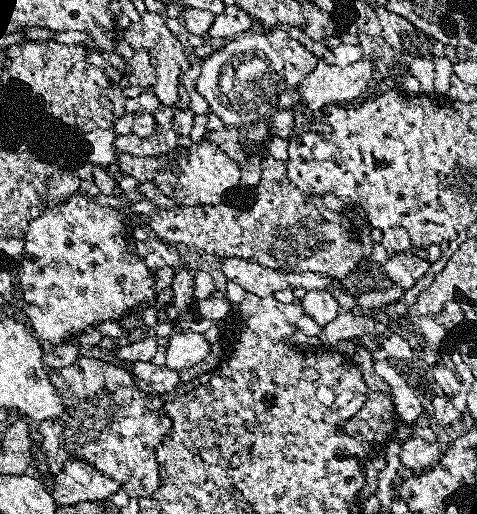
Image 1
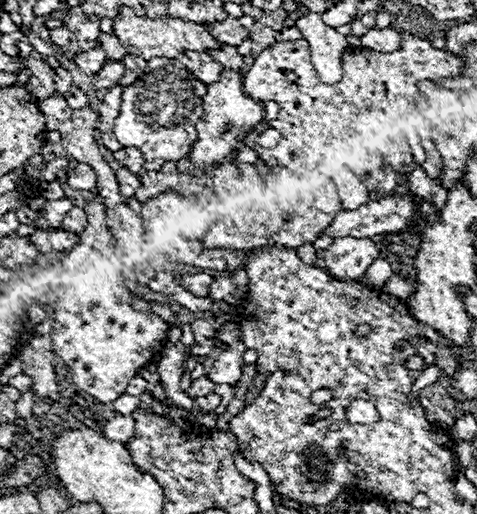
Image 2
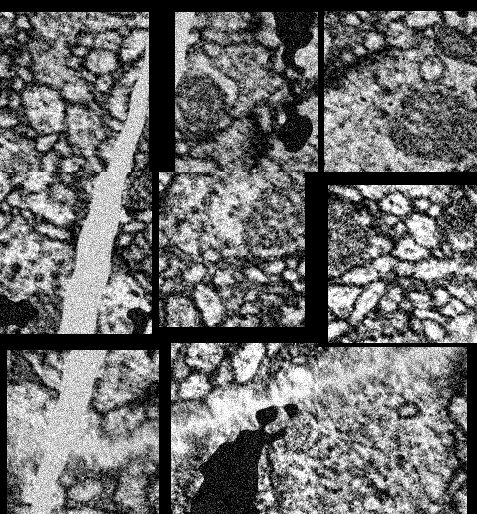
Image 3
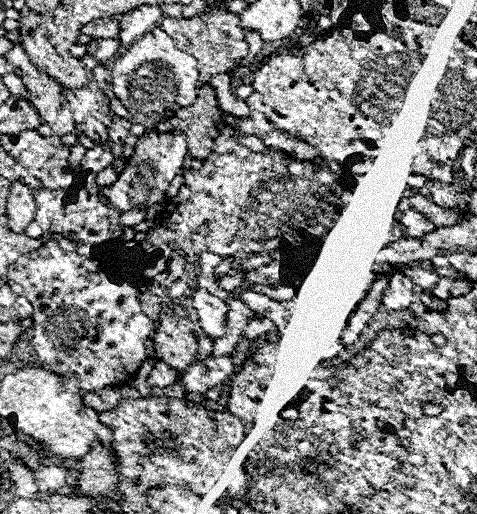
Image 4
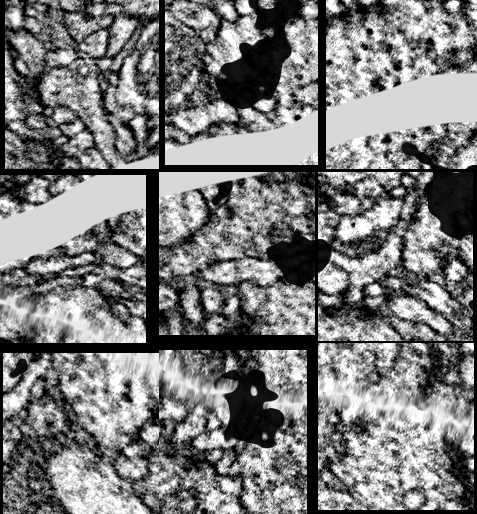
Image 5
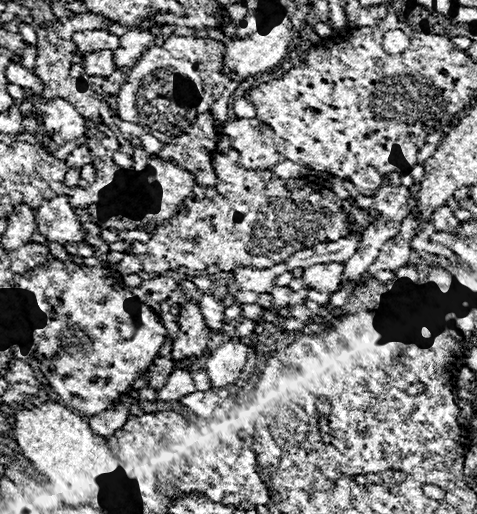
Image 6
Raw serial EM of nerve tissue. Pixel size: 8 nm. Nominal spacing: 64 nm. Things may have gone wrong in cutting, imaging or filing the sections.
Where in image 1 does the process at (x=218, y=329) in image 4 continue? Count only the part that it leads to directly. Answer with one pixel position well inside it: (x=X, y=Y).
(x=204, y=289)

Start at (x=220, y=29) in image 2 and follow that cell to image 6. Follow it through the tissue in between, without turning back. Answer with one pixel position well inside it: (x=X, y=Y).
(x=201, y=12)

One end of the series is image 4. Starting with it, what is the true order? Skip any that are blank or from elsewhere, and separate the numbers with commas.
4, 3, 6, 1, 5, 2

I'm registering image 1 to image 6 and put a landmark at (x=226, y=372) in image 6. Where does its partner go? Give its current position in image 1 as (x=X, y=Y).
(x=189, y=356)

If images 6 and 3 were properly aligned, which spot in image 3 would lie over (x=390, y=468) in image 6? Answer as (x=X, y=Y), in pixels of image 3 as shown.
(x=376, y=486)

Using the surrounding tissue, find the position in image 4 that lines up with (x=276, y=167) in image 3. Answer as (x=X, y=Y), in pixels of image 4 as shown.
(x=232, y=139)

